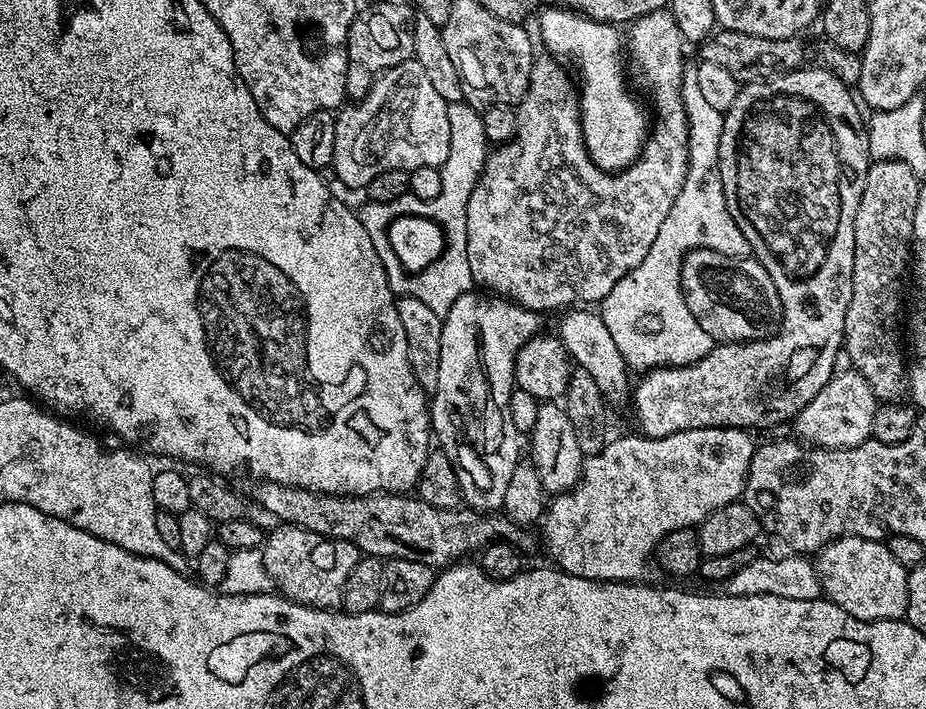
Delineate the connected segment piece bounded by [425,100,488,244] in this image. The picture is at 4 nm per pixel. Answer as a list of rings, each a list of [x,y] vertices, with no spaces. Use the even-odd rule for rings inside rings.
[[[467,101],[448,103],[447,114],[449,115],[450,127],[450,154],[446,163],[440,166],[441,190],[437,198],[428,200],[428,206],[432,206],[432,212],[425,212],[430,218],[443,226],[445,244],[452,242],[452,234],[456,226],[462,226],[462,234],[466,234],[466,206],[470,194],[473,193],[477,184],[483,160],[487,157],[488,145],[486,146],[486,128],[477,110],[468,105]],[[472,174],[472,176],[468,176]],[[472,178],[472,180],[470,180]]]

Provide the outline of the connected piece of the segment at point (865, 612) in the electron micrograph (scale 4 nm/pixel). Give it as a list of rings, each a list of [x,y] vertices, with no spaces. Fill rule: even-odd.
[[[846,535],[819,549],[814,568],[820,578],[823,595],[846,614],[859,620],[899,620],[908,610],[908,573],[894,558],[887,543]]]

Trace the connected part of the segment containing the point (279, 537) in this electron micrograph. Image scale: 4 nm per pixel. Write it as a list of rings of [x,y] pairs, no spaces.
[[[293,524],[276,526],[273,532],[267,533],[262,545],[266,574],[270,574],[275,591],[286,600],[294,600],[305,604],[308,608],[323,608],[325,610],[340,610],[344,607],[344,587],[346,578],[350,578],[350,570],[361,558],[361,551],[345,540],[330,540],[308,532],[305,528],[295,528]]]

